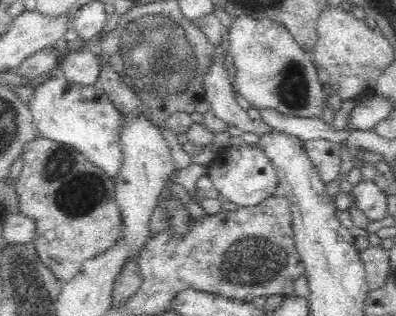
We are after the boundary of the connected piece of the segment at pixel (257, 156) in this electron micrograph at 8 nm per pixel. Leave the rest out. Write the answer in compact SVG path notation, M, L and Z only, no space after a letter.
M244 142L240 147L232 146L218 151L207 166L207 173L214 189L219 191L218 199L234 203L238 208L252 208L261 205L264 201L280 193L278 173L275 172L274 164L261 150L259 143L248 146Z

